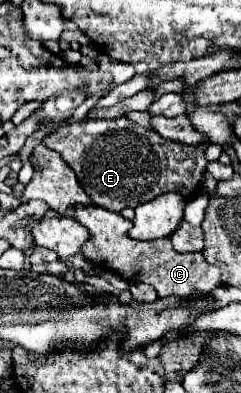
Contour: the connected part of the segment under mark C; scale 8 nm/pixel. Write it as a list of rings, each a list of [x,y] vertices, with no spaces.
[[[78,206],[74,210],[74,218],[88,228],[90,240],[82,246],[84,258],[94,262],[100,268],[112,268],[112,272],[122,272],[124,280],[128,282],[144,282],[156,288],[158,298],[166,296],[180,296],[188,298],[194,290],[200,294],[208,294],[214,288],[224,286],[220,280],[220,270],[210,266],[202,252],[190,252],[180,254],[172,248],[170,238],[158,238],[152,242],[140,242],[132,240],[128,236],[128,230],[132,228],[132,222],[126,220],[122,214],[114,214],[110,210],[104,210],[100,206]]]

